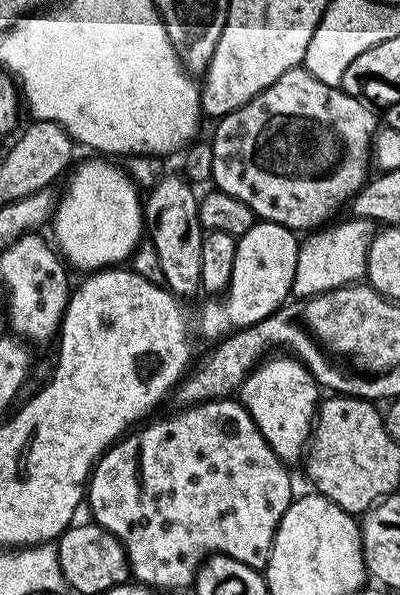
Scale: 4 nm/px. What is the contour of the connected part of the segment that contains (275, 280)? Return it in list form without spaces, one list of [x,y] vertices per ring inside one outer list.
[[[258,220],[252,227],[239,235],[236,240],[236,255],[234,256],[234,272],[230,274],[230,284],[222,295],[222,300],[208,300],[208,303],[200,310],[200,330],[211,340],[219,340],[233,330],[239,330],[242,326],[253,326],[258,320],[266,320],[275,310],[289,301],[294,284],[294,268],[298,264],[298,252],[300,242],[293,231],[288,230],[282,224]]]

